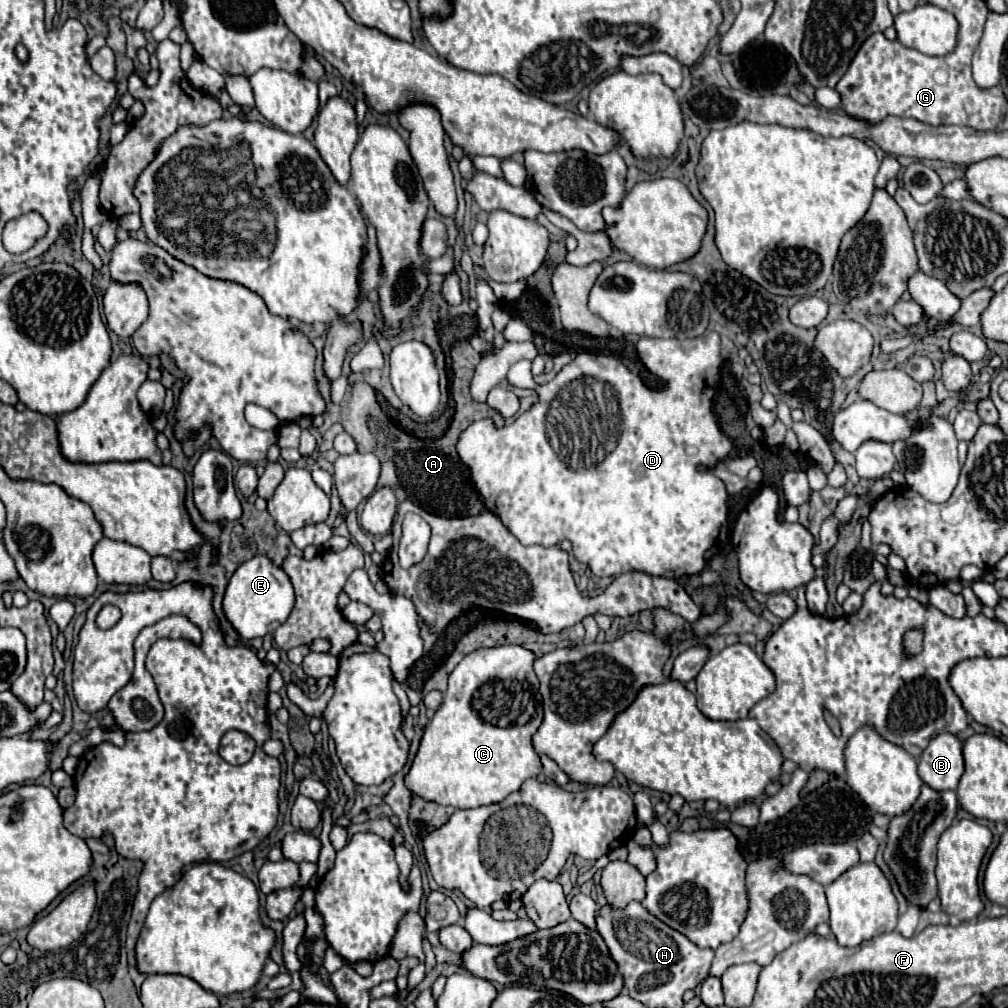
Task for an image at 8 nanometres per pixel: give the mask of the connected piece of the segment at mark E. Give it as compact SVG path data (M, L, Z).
M258 555L250 561L244 561L230 577L222 599L222 611L240 637L254 639L264 637L266 633L274 633L288 619L288 613L292 611L292 601L294 593L288 575L280 567L272 565L268 557Z

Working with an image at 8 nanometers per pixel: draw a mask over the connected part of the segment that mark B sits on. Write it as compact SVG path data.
M940 733L918 759L918 775L936 791L956 789L964 773L962 741L952 733Z

